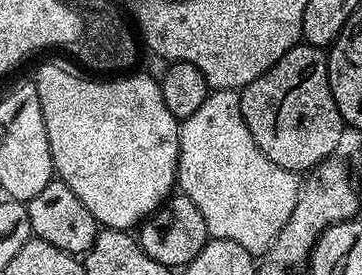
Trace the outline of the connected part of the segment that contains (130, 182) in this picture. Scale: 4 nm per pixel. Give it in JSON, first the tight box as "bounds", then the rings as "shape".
{"bounds":[34,62,180,231],"shape":[[[44,62],[37,68],[36,78],[34,77],[55,177],[66,183],[70,192],[74,192],[74,196],[78,196],[78,200],[82,200],[82,204],[90,208],[101,227],[131,231],[139,227],[149,214],[159,210],[177,185],[180,122],[172,115],[170,108],[166,108],[166,100],[162,100],[162,88],[155,77],[152,79],[148,74],[132,72],[127,76],[101,80],[73,66]]]}

